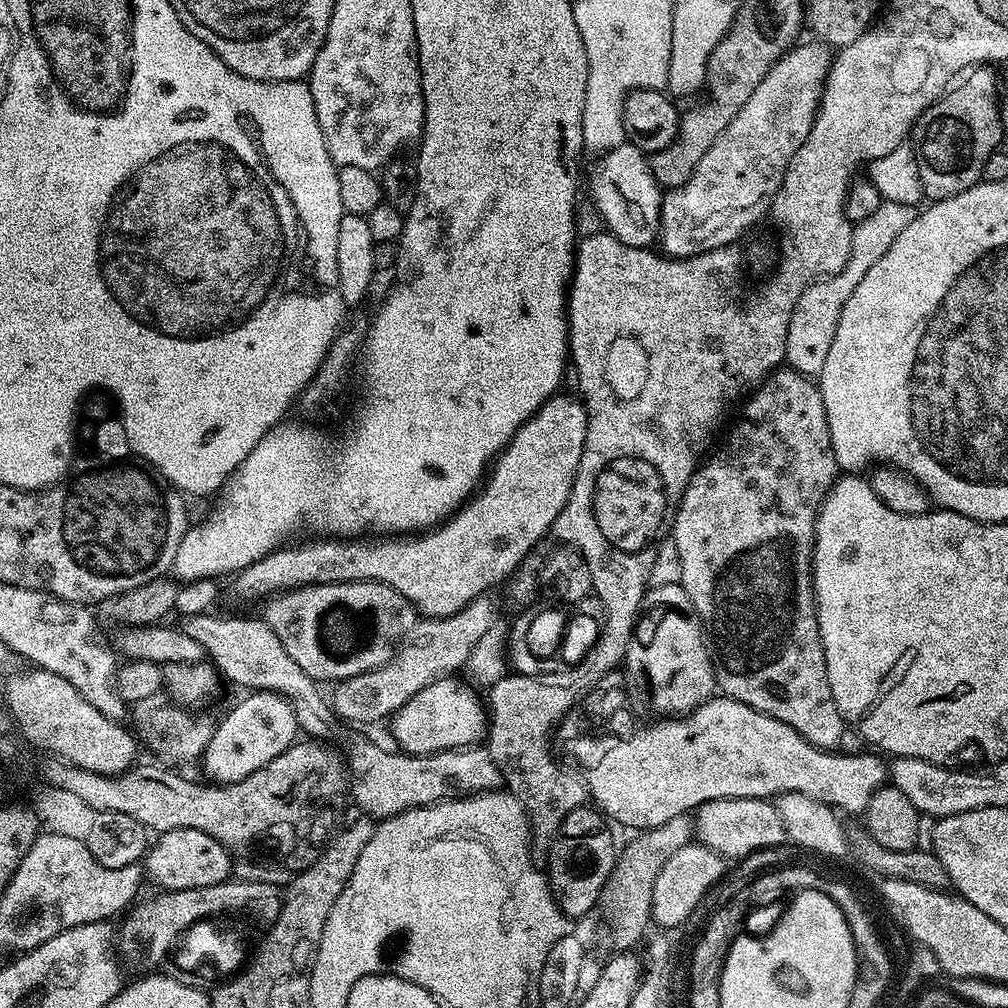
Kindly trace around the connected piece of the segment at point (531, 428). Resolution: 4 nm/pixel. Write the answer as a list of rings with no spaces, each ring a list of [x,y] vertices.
[[[557,394],[551,396],[544,405],[539,408],[526,421],[524,425],[514,434],[514,438],[503,452],[496,457],[491,465],[490,471],[487,473],[486,479],[481,483],[478,491],[473,495],[472,499],[464,505],[460,511],[449,516],[442,524],[437,524],[435,528],[425,531],[423,534],[404,534],[399,538],[380,538],[384,540],[376,540],[371,544],[368,538],[350,538],[345,542],[341,542],[336,538],[322,538],[318,544],[304,544],[301,548],[288,548],[289,546],[281,546],[275,552],[268,552],[258,562],[254,562],[245,568],[243,572],[235,577],[236,592],[244,600],[256,600],[259,596],[263,598],[271,597],[273,594],[279,594],[288,591],[289,588],[305,588],[306,586],[314,586],[315,584],[345,584],[351,580],[377,580],[380,584],[389,584],[394,590],[398,590],[398,594],[402,594],[402,598],[406,598],[411,602],[417,613],[424,618],[446,618],[450,614],[458,614],[458,610],[462,610],[470,602],[474,602],[479,596],[485,595],[495,584],[500,584],[509,579],[515,573],[515,568],[527,558],[532,547],[552,532],[552,524],[558,518],[558,514],[562,514],[562,510],[566,506],[566,502],[572,493],[574,486],[574,478],[578,474],[578,466],[582,462],[582,450],[586,442],[586,430],[588,429],[588,411],[584,409],[583,403],[575,395],[564,396],[565,394]]]

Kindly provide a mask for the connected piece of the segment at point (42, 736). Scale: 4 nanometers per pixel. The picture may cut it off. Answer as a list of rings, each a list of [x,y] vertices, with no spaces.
[[[35,666],[27,669],[29,672],[16,672],[13,676],[8,676],[4,680],[4,700],[7,711],[10,713],[14,724],[20,727],[19,735],[36,748],[45,748],[45,753],[61,760],[67,760],[69,764],[76,764],[82,770],[90,770],[94,774],[103,776],[119,776],[121,772],[128,771],[137,763],[136,757],[136,740],[137,737],[127,732],[125,726],[119,720],[106,718],[102,710],[90,706],[74,686],[66,678],[58,674],[48,672],[45,668]]]

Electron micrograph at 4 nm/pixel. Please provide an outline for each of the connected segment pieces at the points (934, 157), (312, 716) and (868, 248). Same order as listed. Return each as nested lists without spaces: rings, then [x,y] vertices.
[[[992,66],[971,69],[916,121],[910,136],[913,141],[916,139],[914,151],[918,162],[920,190],[929,201],[954,198],[954,194],[962,194],[962,190],[970,190],[981,183],[986,158],[990,158],[990,154],[1001,147],[1002,89],[996,81],[996,70]]]
[[[207,612],[196,615],[180,616],[176,626],[184,634],[201,643],[205,655],[213,667],[234,684],[242,686],[250,692],[265,691],[278,693],[289,702],[295,712],[297,727],[323,741],[335,736],[336,730],[332,727],[333,707],[324,700],[318,690],[317,681],[308,676],[287,654],[274,630],[262,618],[224,618]]]
[[[884,200],[870,214],[870,218],[855,221],[850,242],[850,262],[838,270],[838,274],[816,280],[806,290],[802,290],[802,298],[798,298],[798,306],[794,306],[794,314],[790,314],[790,334],[786,334],[786,354],[784,359],[787,367],[803,376],[818,378],[822,374],[822,366],[834,343],[834,330],[838,330],[838,318],[842,318],[842,306],[846,306],[846,298],[854,294],[858,282],[866,275],[866,270],[874,266],[890,250],[894,238],[914,222],[917,209],[910,204]]]

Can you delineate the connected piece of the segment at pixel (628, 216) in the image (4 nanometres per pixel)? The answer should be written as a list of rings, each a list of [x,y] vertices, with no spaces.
[[[630,143],[619,144],[614,150],[603,153],[599,157],[600,160],[596,164],[596,173],[592,176],[592,181],[587,181],[586,188],[592,191],[591,203],[600,218],[603,227],[612,235],[617,236],[622,242],[626,242],[626,246],[634,246],[635,248],[648,248],[655,245],[658,240],[660,231],[660,202],[662,199],[662,189],[657,184],[656,179],[652,176],[652,166],[649,157],[640,149]]]

